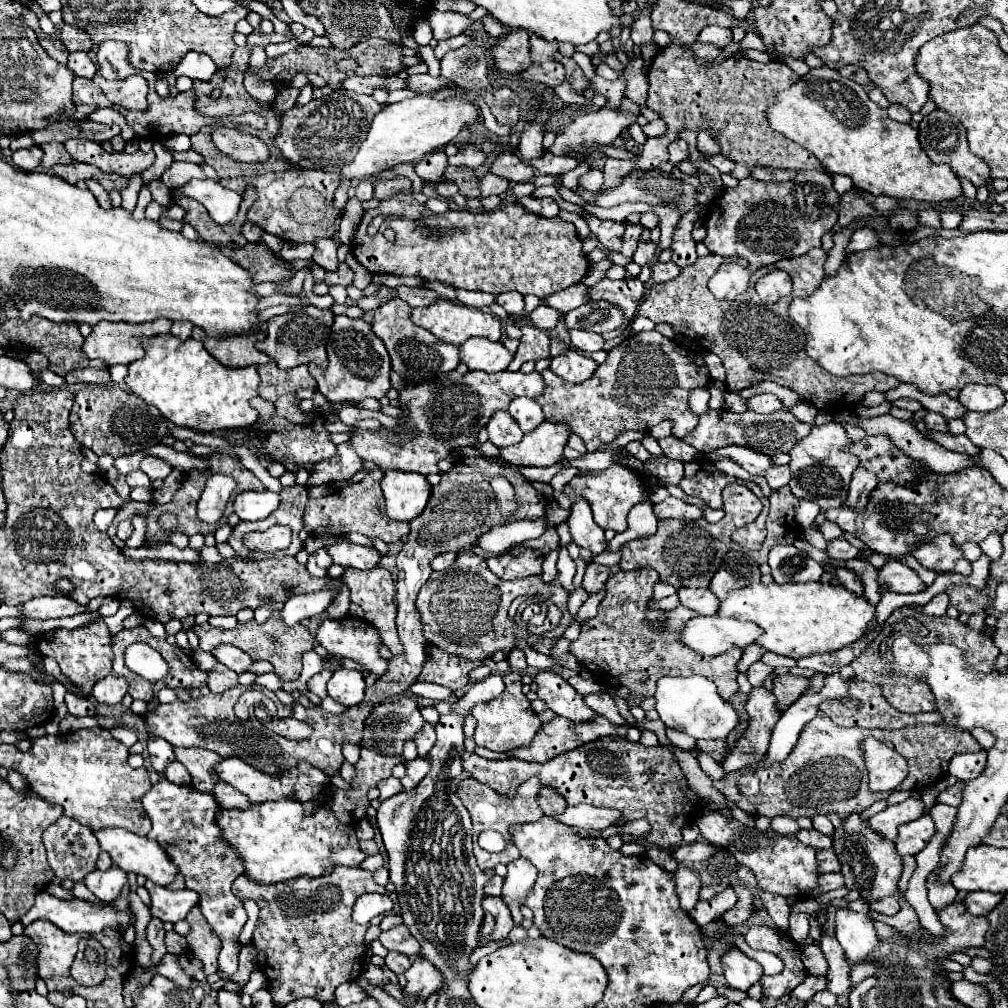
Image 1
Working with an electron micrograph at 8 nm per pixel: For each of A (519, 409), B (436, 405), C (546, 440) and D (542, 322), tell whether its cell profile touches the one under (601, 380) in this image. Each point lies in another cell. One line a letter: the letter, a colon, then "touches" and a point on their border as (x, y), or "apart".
A: touches (540, 407)
B: touches (544, 385)
C: touches (561, 421)
D: apart

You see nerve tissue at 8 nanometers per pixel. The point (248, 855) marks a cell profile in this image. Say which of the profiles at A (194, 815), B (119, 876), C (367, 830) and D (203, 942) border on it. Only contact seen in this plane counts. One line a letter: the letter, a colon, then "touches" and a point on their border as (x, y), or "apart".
A: touches (226, 842)
B: apart
C: touches (356, 834)
D: apart

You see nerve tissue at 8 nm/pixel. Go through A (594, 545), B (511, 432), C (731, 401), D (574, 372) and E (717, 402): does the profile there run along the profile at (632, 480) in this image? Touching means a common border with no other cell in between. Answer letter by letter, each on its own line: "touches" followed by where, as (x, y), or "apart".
A: touches (591, 511)
B: apart
C: apart
D: apart
E: apart

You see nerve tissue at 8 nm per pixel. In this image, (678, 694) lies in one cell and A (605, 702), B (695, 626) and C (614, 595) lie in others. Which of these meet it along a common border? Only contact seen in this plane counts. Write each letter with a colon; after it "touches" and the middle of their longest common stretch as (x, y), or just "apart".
A: apart
B: apart
C: touches (691, 675)

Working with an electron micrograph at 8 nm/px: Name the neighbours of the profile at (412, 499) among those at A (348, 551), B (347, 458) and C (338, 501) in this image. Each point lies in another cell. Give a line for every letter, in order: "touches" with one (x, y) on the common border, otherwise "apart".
A: apart
B: apart
C: touches (385, 503)

